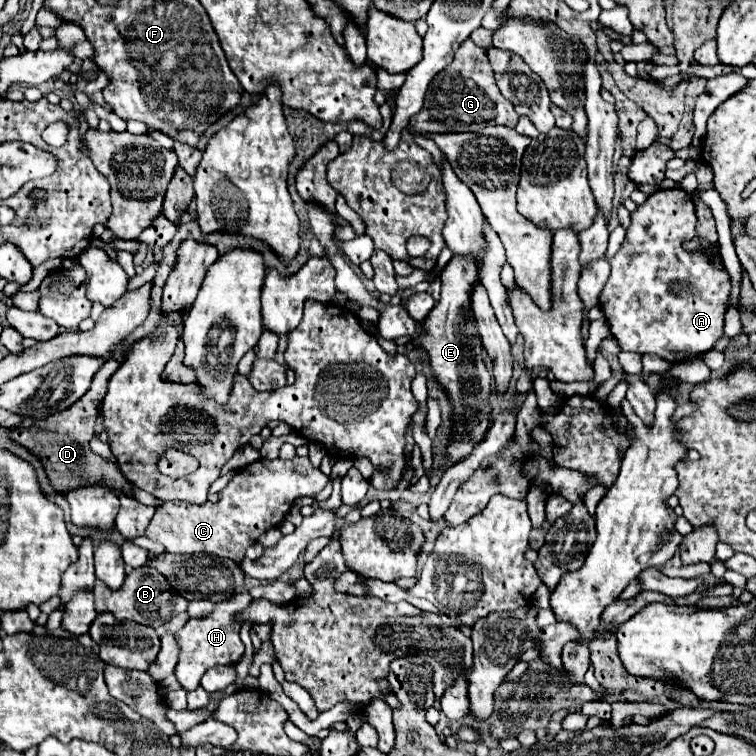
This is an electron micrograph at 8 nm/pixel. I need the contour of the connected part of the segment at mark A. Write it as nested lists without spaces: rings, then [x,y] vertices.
[[[674,187],[652,193],[630,215],[632,223],[626,229],[626,239],[620,251],[612,257],[612,273],[598,297],[600,307],[610,323],[610,331],[620,343],[622,351],[632,351],[638,355],[658,355],[676,365],[688,357],[710,351],[714,343],[724,335],[722,327],[730,295],[730,277],[724,269],[718,271],[710,267],[708,259],[702,253],[690,253],[682,245],[684,241],[696,237],[695,213],[692,197],[684,189]]]

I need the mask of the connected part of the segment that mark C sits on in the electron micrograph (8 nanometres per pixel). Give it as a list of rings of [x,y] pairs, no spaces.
[[[308,457],[276,458],[274,461],[258,459],[236,471],[226,489],[218,493],[216,503],[208,501],[204,505],[192,505],[158,501],[160,505],[146,529],[146,537],[160,543],[166,553],[210,553],[242,563],[246,549],[254,545],[260,535],[274,529],[298,497],[318,495],[326,481],[328,477],[316,469]]]

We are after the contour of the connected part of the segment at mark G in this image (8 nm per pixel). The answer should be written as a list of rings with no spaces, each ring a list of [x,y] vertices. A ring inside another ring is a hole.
[[[466,39],[462,47],[456,51],[454,63],[450,63],[446,71],[438,73],[432,79],[422,111],[410,119],[410,129],[420,133],[448,133],[448,131],[478,131],[486,125],[516,127],[516,123],[518,113],[514,111],[514,105],[498,91],[486,51],[474,45],[470,39]]]

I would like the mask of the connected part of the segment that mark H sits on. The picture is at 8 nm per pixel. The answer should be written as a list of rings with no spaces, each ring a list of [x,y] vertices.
[[[248,591],[238,593],[230,601],[220,601],[212,615],[200,617],[200,619],[192,617],[176,633],[176,639],[178,639],[180,647],[182,647],[182,651],[180,651],[180,659],[178,659],[174,675],[176,675],[176,679],[180,681],[180,685],[186,691],[196,689],[200,679],[202,679],[202,675],[204,675],[204,671],[208,671],[210,667],[234,665],[234,663],[240,661],[240,657],[244,655],[244,643],[240,639],[240,625],[234,623],[234,615],[236,615],[236,611],[242,611],[250,601],[252,601],[252,595]]]

